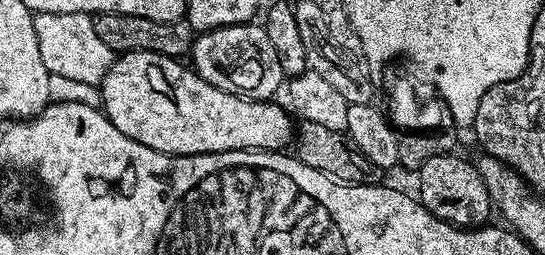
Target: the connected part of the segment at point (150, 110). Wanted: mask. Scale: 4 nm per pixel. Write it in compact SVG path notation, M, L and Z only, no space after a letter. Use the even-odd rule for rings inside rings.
M126 51L113 62L99 88L102 110L118 133L167 155L205 155L223 151L283 152L287 148L284 146L293 142L293 116L287 110L284 112L276 101L231 95L207 83L191 66L184 64L183 67L182 64L180 59L149 51Z

